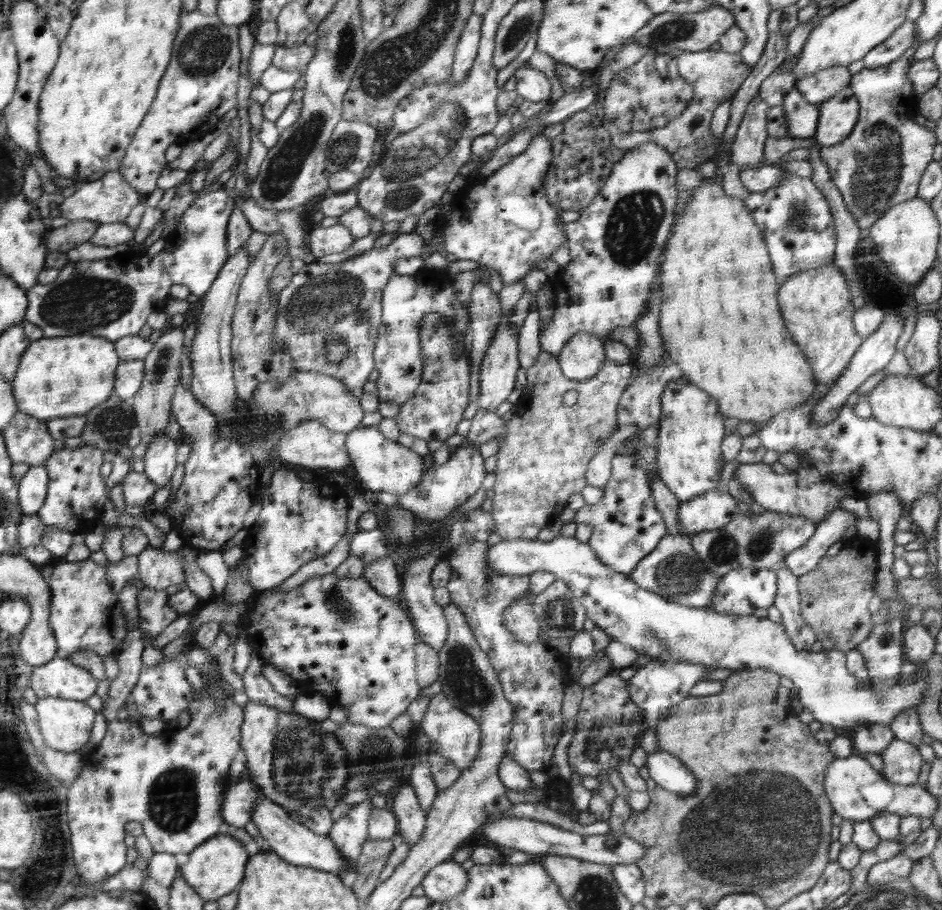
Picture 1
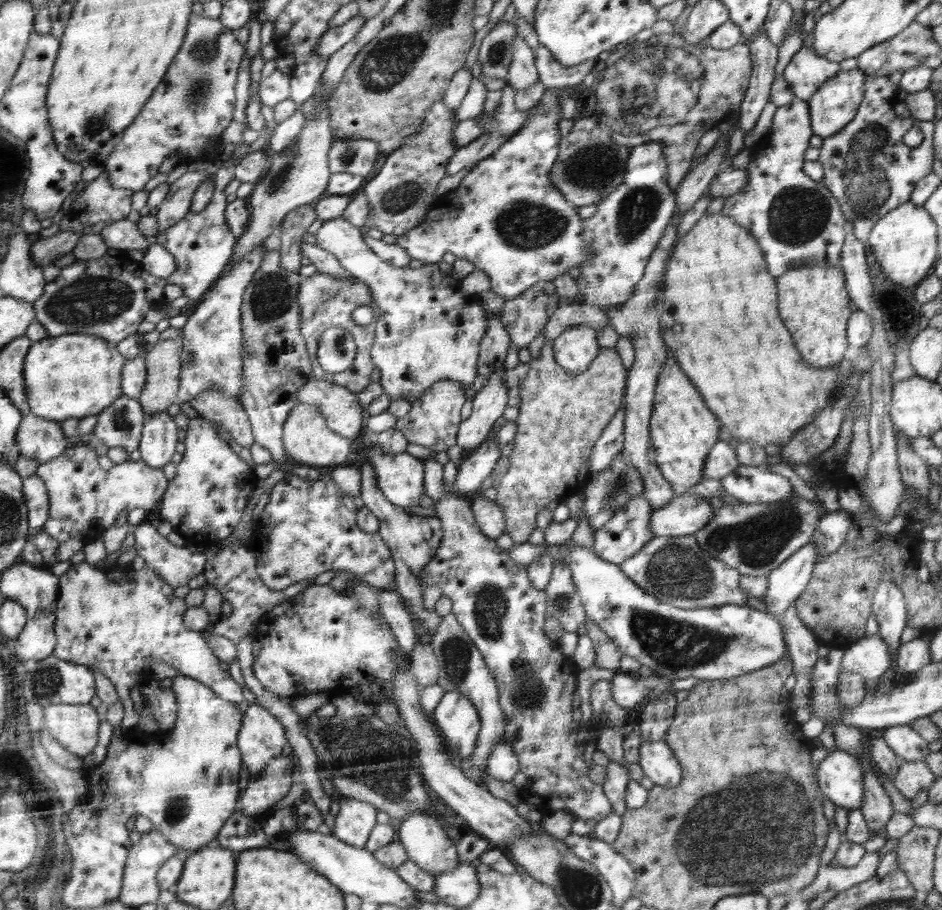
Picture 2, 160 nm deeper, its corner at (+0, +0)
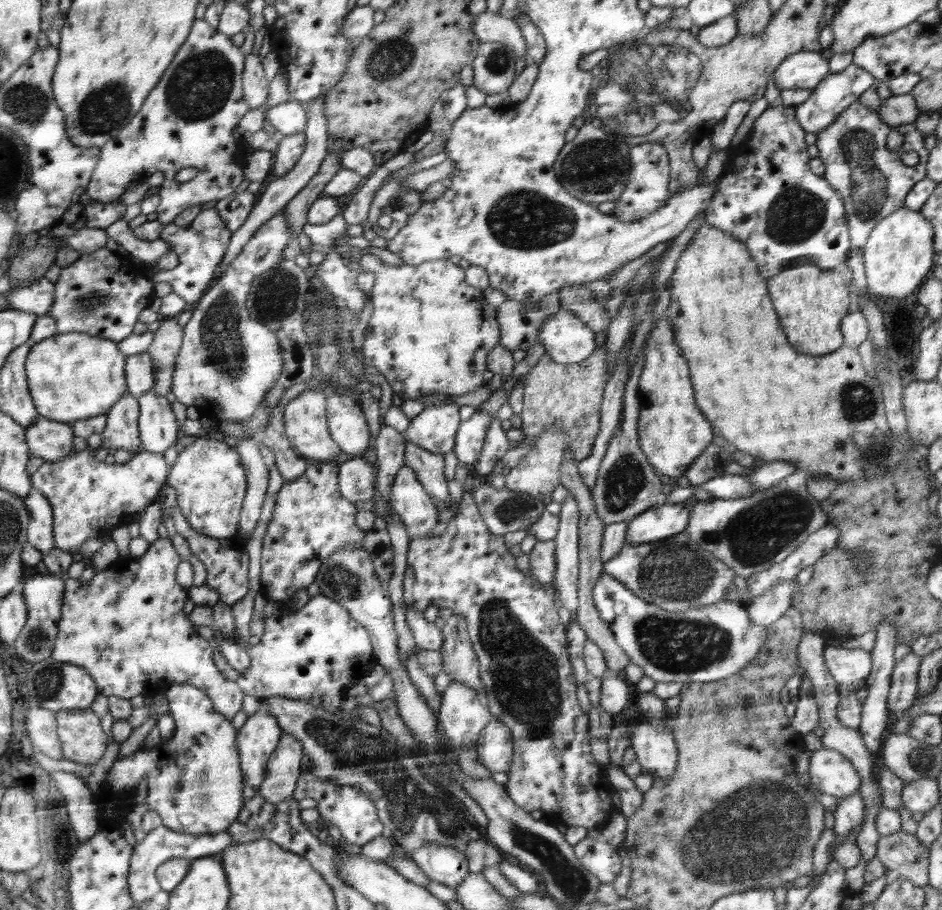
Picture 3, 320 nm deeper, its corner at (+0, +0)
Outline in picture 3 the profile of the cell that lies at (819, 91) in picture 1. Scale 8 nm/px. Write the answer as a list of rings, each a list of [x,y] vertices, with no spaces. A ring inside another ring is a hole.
[[[801,51],[782,61],[773,72],[774,84],[782,90],[813,89],[828,73],[829,61],[821,53]]]

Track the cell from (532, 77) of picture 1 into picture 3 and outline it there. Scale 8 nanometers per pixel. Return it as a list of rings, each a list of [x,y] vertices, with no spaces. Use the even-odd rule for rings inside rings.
[[[469,10],[467,16],[472,16],[475,19],[471,24],[471,26],[474,26],[472,31],[479,37],[481,44],[484,42],[503,43],[506,48],[509,48],[514,59],[524,56],[525,60],[528,60],[526,42],[520,27],[513,19],[500,16],[488,10],[475,15],[470,14]]]

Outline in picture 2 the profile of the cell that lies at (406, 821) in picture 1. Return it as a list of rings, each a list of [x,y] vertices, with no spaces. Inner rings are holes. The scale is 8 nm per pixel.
[[[416,812],[406,817],[396,839],[402,843],[408,858],[431,876],[450,872],[460,863],[456,845],[430,812]]]

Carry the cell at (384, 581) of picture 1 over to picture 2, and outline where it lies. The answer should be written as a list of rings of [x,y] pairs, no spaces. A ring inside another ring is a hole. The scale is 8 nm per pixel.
[[[374,588],[374,590],[379,596],[379,607],[383,620],[394,631],[399,648],[410,658],[418,640],[411,616],[404,607],[402,596],[397,590],[391,590],[391,588]]]

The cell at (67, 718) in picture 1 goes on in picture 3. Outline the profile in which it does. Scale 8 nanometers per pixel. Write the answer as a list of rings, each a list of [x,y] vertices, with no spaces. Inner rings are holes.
[[[58,710],[55,717],[63,758],[80,764],[96,764],[106,750],[108,738],[95,711]]]

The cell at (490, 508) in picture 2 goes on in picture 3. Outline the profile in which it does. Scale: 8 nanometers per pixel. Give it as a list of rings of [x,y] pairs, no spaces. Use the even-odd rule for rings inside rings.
[[[479,482],[472,493],[483,522],[496,536],[529,530],[545,511],[543,499],[516,492],[506,486],[496,489],[490,483]]]

